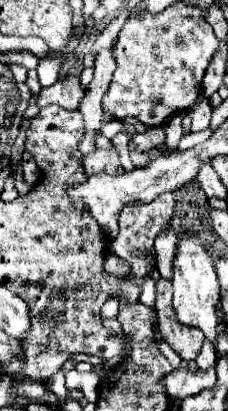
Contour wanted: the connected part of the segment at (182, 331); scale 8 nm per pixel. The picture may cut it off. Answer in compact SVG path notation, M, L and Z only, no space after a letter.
M159 280L157 284L157 318L159 318L159 332L163 336L163 340L187 362L195 360L197 354L201 352L203 346L203 332L197 328L189 328L177 322L175 318L175 310L171 306L171 282L167 280Z

